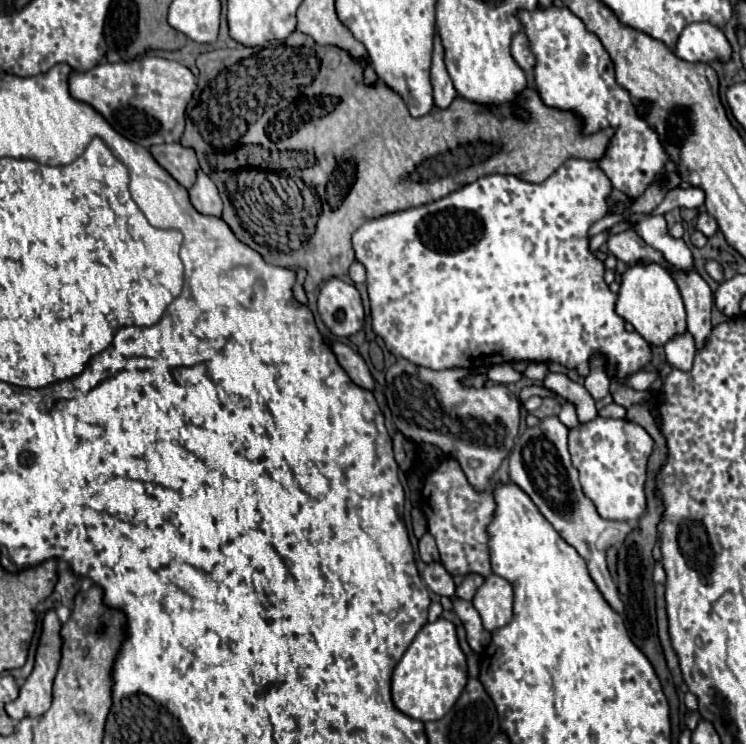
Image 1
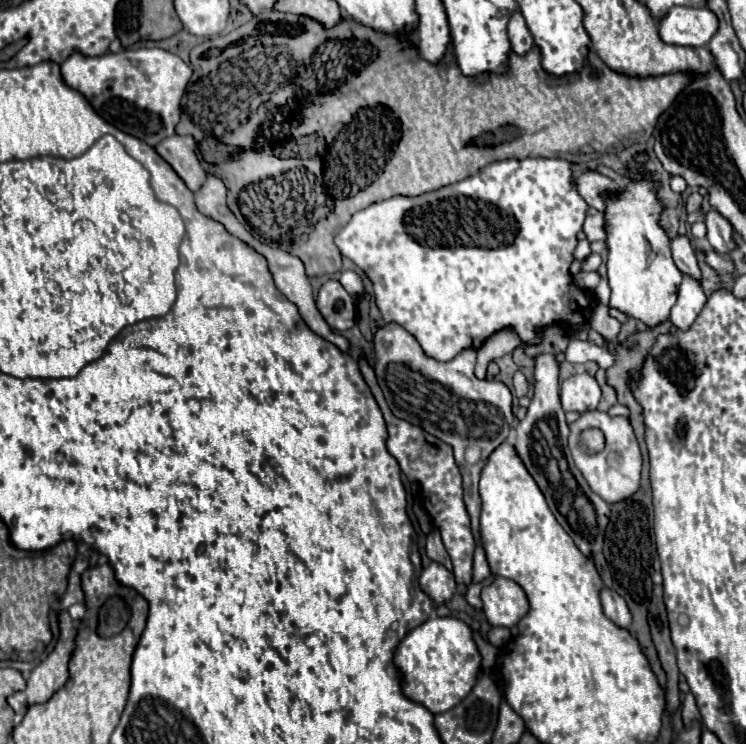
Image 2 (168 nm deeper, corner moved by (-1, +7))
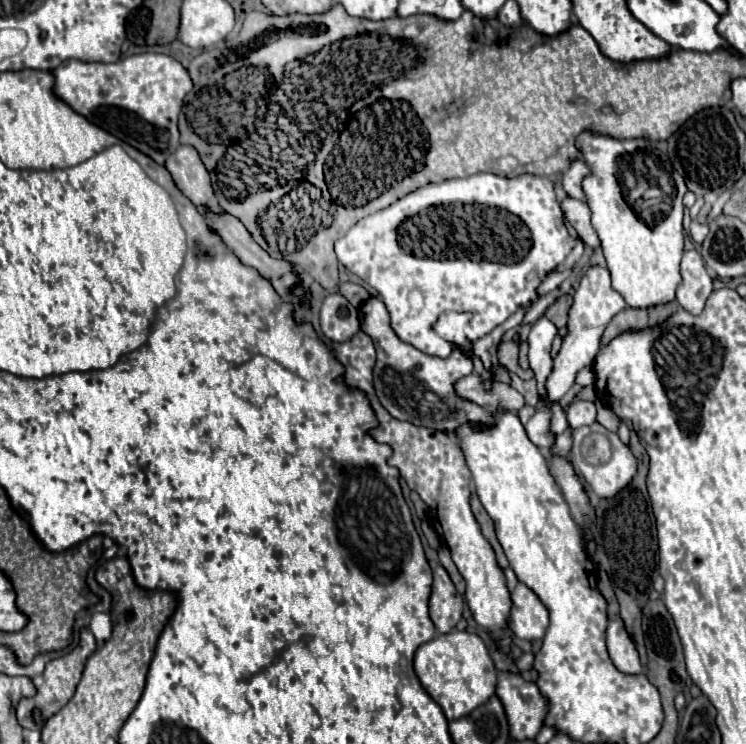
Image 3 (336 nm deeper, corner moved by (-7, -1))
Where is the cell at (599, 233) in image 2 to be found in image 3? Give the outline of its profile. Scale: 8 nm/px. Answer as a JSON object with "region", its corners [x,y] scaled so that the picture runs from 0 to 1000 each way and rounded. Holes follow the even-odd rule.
{"region":[[[759,263],[751,277],[753,277],[753,285],[756,285],[756,293],[769,304],[775,320],[783,328],[788,328],[791,333],[804,331],[804,323],[802,323],[802,317],[799,317],[799,312],[791,301],[791,280],[786,280],[783,272],[769,269],[764,263]]]}

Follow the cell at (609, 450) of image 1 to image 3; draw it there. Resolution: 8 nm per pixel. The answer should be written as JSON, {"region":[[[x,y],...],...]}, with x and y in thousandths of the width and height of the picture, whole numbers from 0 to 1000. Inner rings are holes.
{"region":[[[796,567],[791,573],[771,577],[767,589],[769,589],[769,599],[767,599],[769,629],[780,637],[788,656],[802,669],[826,667],[834,656],[839,656],[839,651],[845,648],[845,640],[850,640],[850,613],[845,608],[845,602],[836,599],[823,581],[815,581],[802,567]],[[794,581],[812,583],[820,597],[820,616],[812,624],[794,626],[794,624],[786,624],[783,616],[777,613],[777,586],[788,586]]]}

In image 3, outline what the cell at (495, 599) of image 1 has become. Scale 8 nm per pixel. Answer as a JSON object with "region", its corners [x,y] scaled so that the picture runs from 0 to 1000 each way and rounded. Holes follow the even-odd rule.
{"region":[[[697,782],[686,796],[686,809],[689,809],[689,817],[684,823],[684,847],[689,849],[689,855],[700,860],[724,860],[735,844],[735,820],[727,812],[727,806],[705,785]]]}

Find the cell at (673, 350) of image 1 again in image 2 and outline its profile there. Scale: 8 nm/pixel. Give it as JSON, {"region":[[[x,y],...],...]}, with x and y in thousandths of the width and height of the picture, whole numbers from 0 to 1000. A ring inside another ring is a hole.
{"region":[[[917,371],[914,382],[912,382],[912,395],[909,395],[909,406],[901,414],[898,430],[903,435],[903,441],[912,444],[922,444],[928,438],[928,433],[933,430],[933,425],[938,422],[938,417],[946,409],[946,398],[941,392],[938,379]]]}

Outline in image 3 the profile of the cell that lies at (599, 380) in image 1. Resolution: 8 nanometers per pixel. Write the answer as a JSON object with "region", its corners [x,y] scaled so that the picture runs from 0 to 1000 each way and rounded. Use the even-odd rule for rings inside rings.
{"region":[[[775,538],[761,548],[761,567],[767,575],[788,573],[799,567],[799,546],[788,538]]]}

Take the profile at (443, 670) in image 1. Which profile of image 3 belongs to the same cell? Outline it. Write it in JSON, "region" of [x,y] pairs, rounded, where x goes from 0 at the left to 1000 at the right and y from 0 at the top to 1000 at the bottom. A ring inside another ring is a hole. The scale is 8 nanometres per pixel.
{"region":[[[611,847],[566,866],[555,882],[555,901],[568,927],[579,935],[582,944],[587,944],[601,968],[630,960],[635,952],[651,946],[665,933],[668,903],[654,879],[654,871],[638,852]]]}

